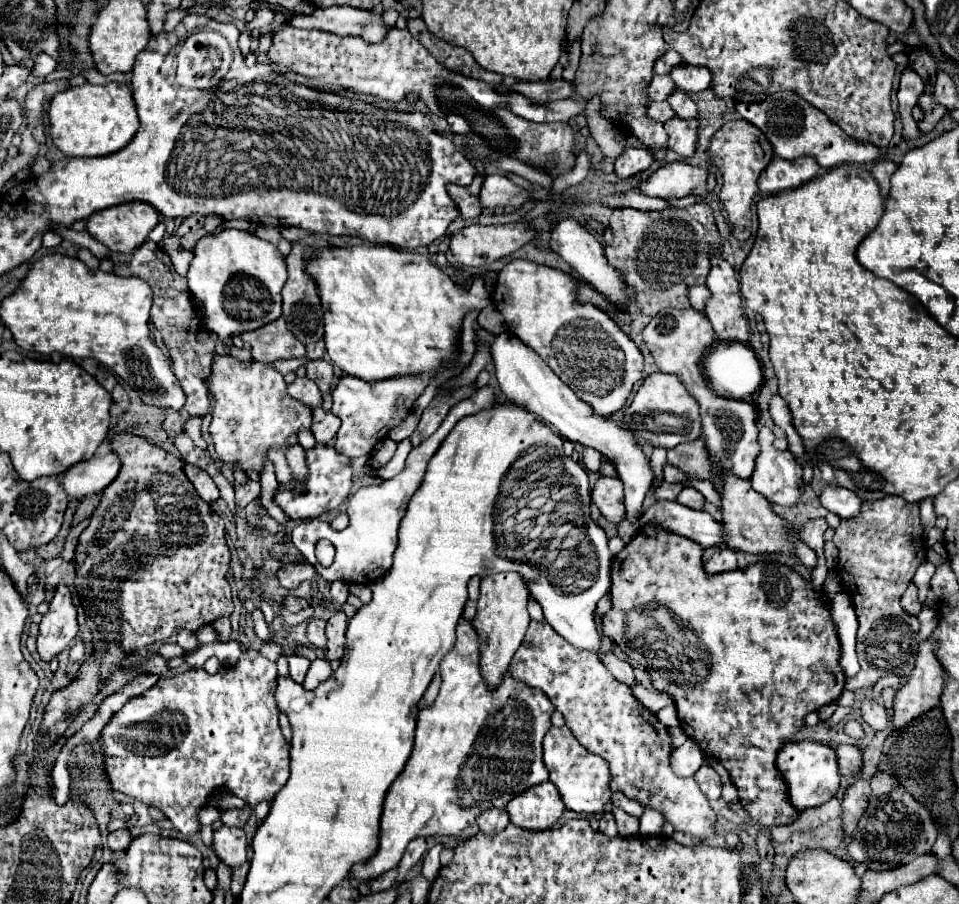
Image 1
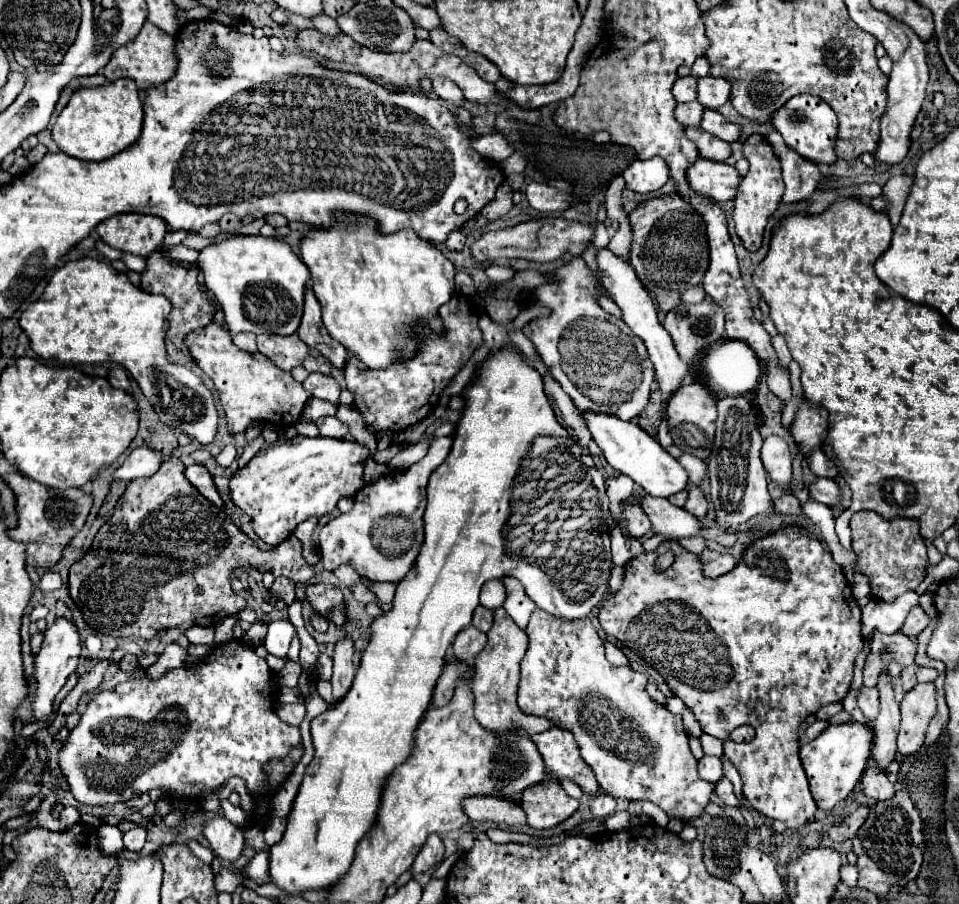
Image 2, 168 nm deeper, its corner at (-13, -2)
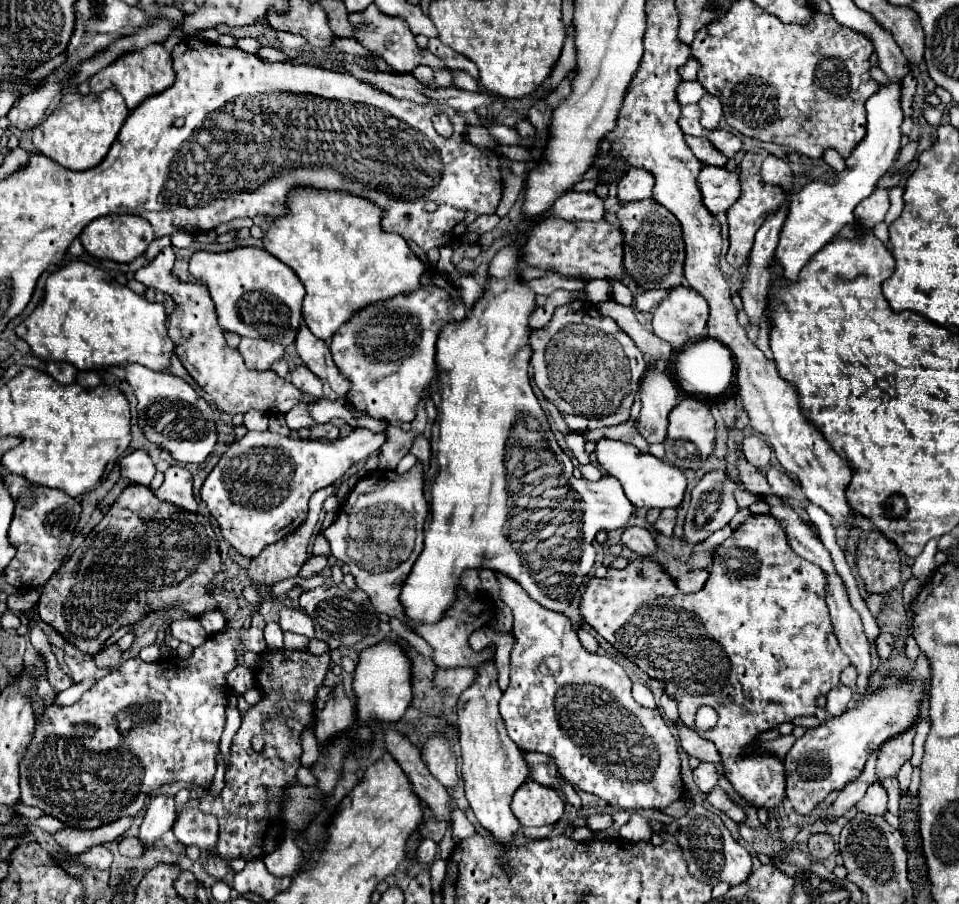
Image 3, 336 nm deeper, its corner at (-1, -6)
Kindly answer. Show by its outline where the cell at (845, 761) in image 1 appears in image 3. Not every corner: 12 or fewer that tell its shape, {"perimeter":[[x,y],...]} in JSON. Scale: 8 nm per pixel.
{"perimeter":[[880,782],[870,784],[856,804],[864,814],[884,814],[888,794]]}

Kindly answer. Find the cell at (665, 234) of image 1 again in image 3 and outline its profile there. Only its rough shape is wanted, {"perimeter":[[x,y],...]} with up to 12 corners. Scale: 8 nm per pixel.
{"perimeter":[[654,198],[622,204],[624,270],[640,288],[684,282],[682,226]]}

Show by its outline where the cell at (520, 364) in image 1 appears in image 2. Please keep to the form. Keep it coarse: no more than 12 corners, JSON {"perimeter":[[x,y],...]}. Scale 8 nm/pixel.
{"perimeter":[[582,414],[606,462],[648,496],[688,486],[688,472],[634,422]]}

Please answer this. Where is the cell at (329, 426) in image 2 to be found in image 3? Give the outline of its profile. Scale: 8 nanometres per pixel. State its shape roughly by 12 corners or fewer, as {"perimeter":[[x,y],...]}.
{"perimeter":[[332,424],[302,428],[300,438],[336,440],[338,428]]}

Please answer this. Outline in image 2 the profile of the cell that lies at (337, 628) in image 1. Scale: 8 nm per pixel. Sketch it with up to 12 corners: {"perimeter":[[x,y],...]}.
{"perimeter":[[354,642],[334,646],[334,704],[340,702],[356,676]]}

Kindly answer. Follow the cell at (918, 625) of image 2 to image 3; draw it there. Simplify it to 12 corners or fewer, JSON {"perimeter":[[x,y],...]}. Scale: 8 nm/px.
{"perimeter":[[882,632],[876,640],[876,650],[882,660],[892,654],[894,638]]}

